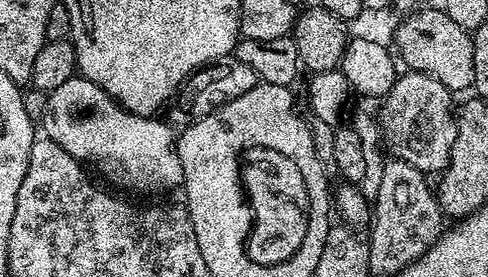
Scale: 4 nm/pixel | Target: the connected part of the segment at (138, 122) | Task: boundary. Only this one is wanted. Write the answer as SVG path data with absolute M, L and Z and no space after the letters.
M82 74L71 76L69 82L47 93L41 132L46 139L57 142L57 146L73 154L75 160L92 169L95 167L101 175L108 176L123 188L132 188L135 192L163 192L166 188L178 189L183 183L177 136L174 131L171 133L170 126L162 124L155 116L138 116L125 110L113 97L105 94L101 86L89 82Z

